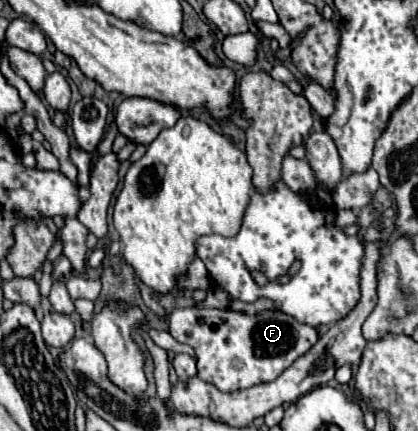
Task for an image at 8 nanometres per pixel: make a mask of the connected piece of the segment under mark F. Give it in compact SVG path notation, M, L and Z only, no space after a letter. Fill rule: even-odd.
M174 307L168 323L170 335L194 349L198 377L226 393L274 381L318 341L316 327L298 323L294 317L278 309L248 315L230 309Z

